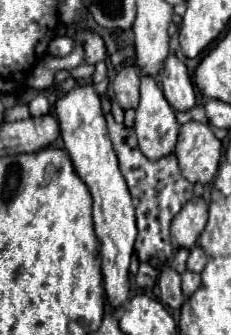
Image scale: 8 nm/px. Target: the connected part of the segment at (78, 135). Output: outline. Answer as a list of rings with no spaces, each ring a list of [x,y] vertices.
[[[75,85],[67,95],[55,101],[53,109],[65,149],[75,165],[75,171],[87,183],[93,195],[93,223],[95,233],[101,241],[101,257],[103,257],[101,265],[103,285],[109,305],[117,309],[129,297],[129,261],[137,237],[137,227],[135,227],[135,207],[131,203],[127,183],[119,171],[117,157],[105,127],[101,99],[95,93],[93,85]]]

